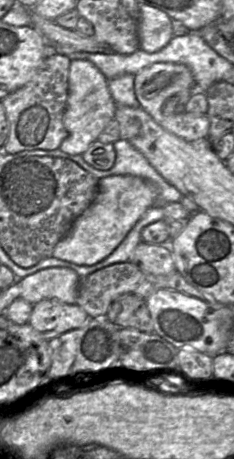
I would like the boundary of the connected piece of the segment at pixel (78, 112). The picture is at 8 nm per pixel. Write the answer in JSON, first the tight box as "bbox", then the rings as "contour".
{"bbox":[59,59,116,155],"contour":[[[74,59],[70,62],[68,100],[64,112],[64,128],[67,136],[59,149],[70,155],[82,155],[114,119],[116,102],[109,90],[108,80],[90,61]]]}

